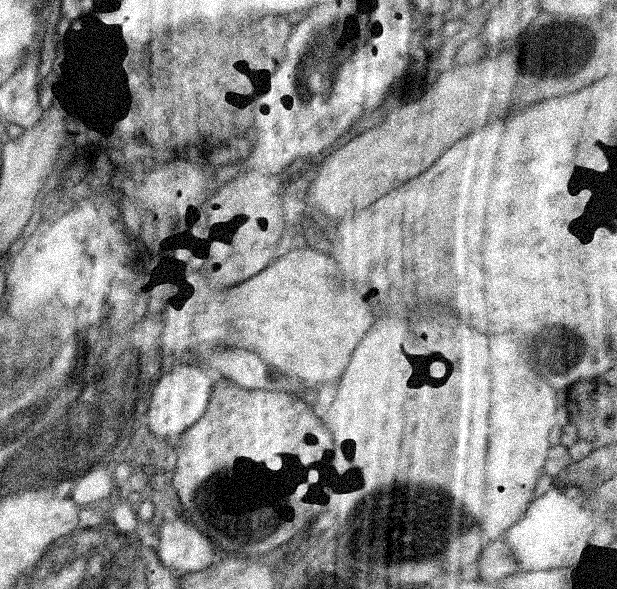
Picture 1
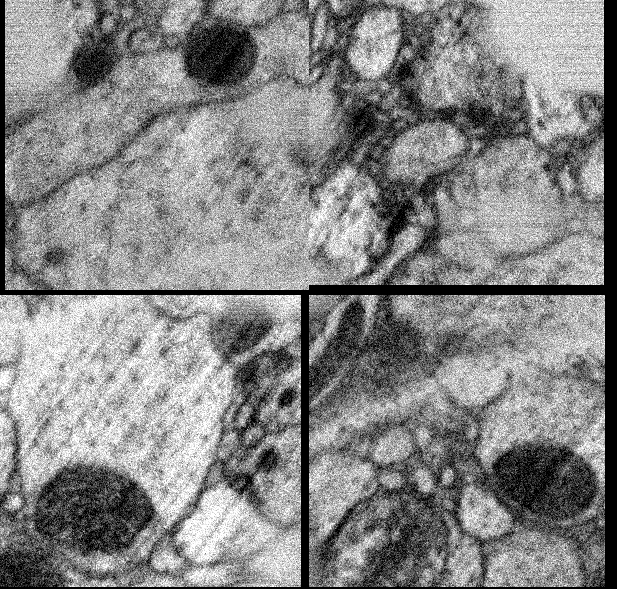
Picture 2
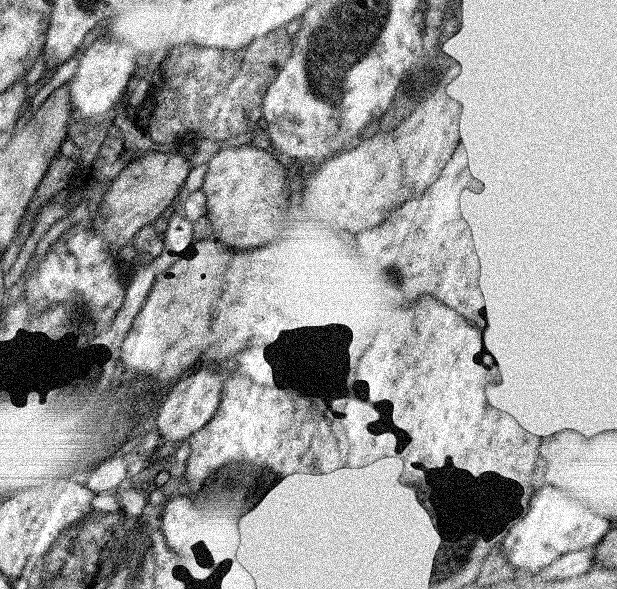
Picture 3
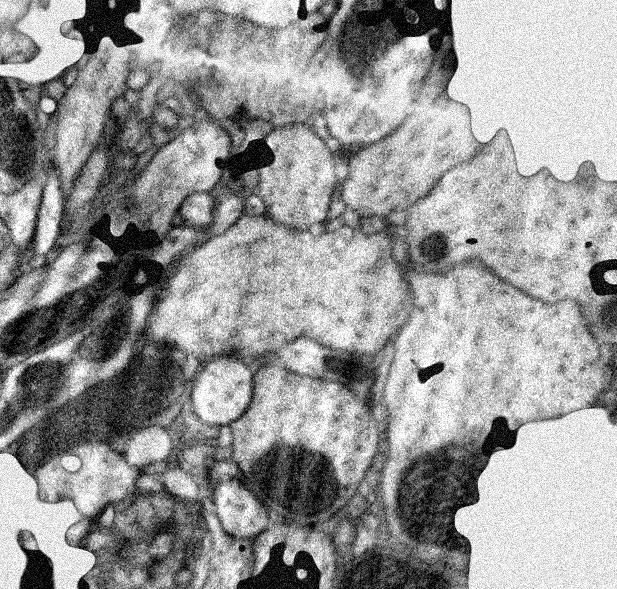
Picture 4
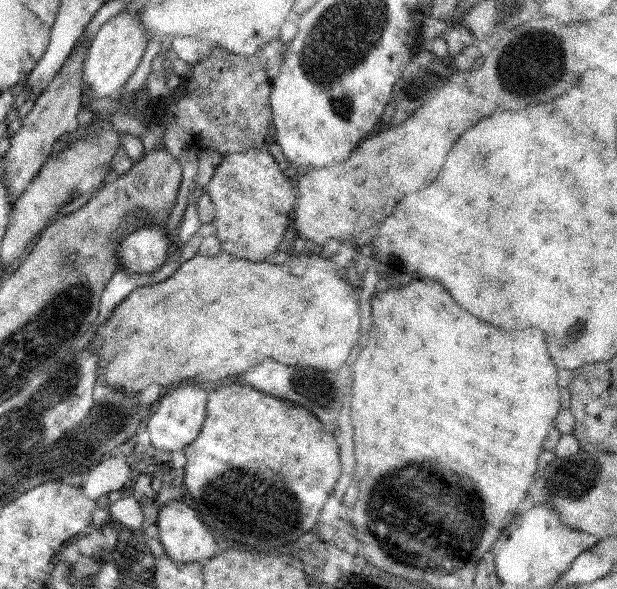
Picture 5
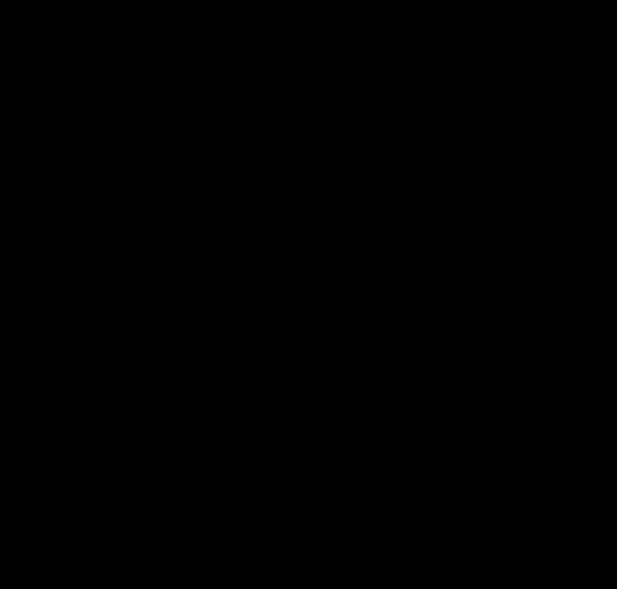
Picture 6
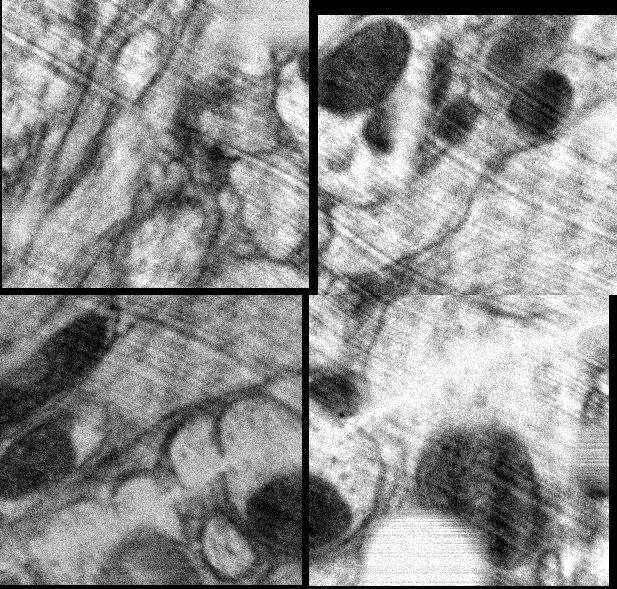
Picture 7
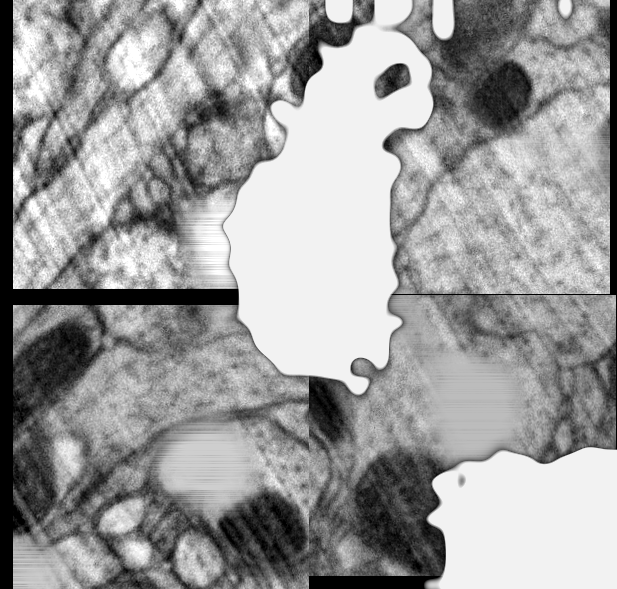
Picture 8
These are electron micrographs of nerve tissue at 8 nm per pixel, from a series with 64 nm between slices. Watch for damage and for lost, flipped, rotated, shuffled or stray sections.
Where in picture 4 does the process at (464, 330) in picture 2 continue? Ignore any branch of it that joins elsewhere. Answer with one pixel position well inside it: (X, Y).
(258, 283)

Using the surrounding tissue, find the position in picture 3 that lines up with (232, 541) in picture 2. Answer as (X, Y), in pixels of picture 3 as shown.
(569, 534)

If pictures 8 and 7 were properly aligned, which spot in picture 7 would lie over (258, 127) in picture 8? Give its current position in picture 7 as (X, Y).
(269, 108)

